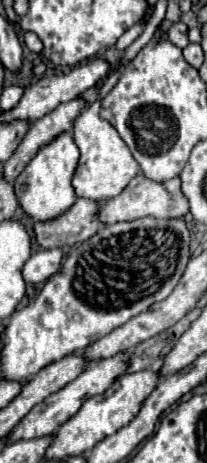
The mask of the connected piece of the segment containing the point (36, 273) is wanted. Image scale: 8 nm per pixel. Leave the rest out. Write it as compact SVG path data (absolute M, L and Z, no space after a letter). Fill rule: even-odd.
M52 248L52 250L38 250L28 258L24 264L22 276L26 282L46 282L50 276L54 276L60 270L62 262L62 250Z

